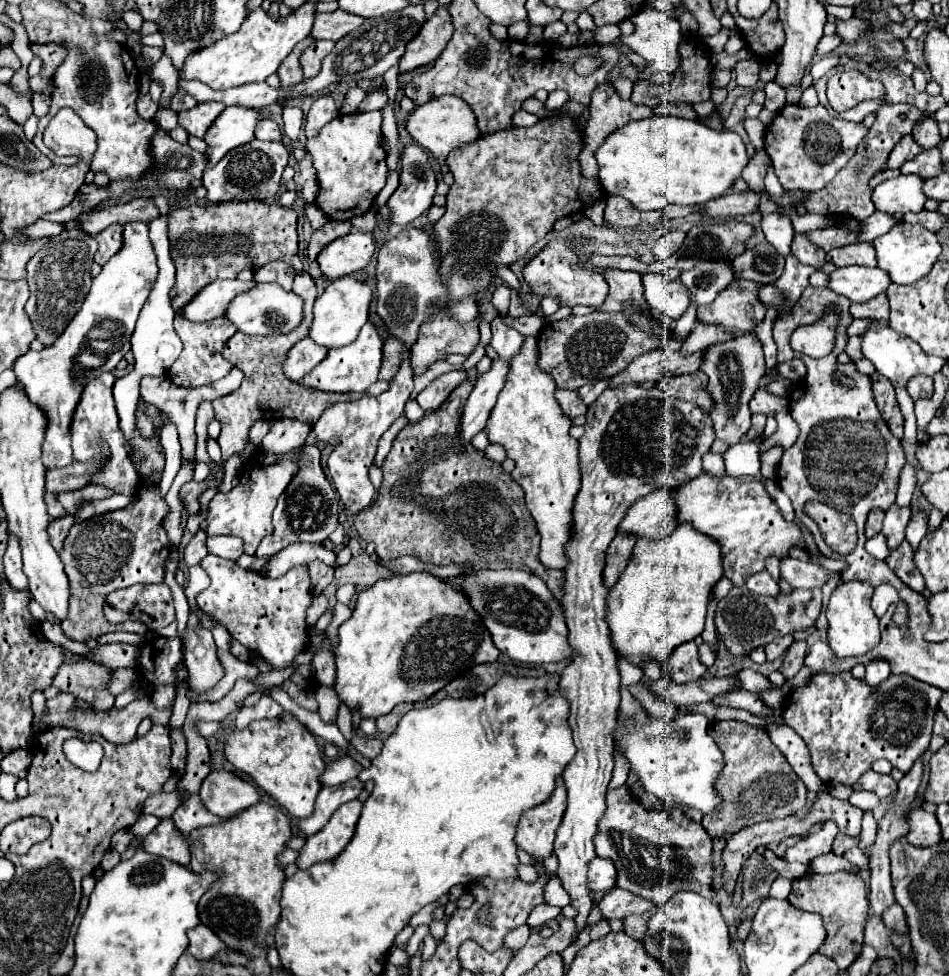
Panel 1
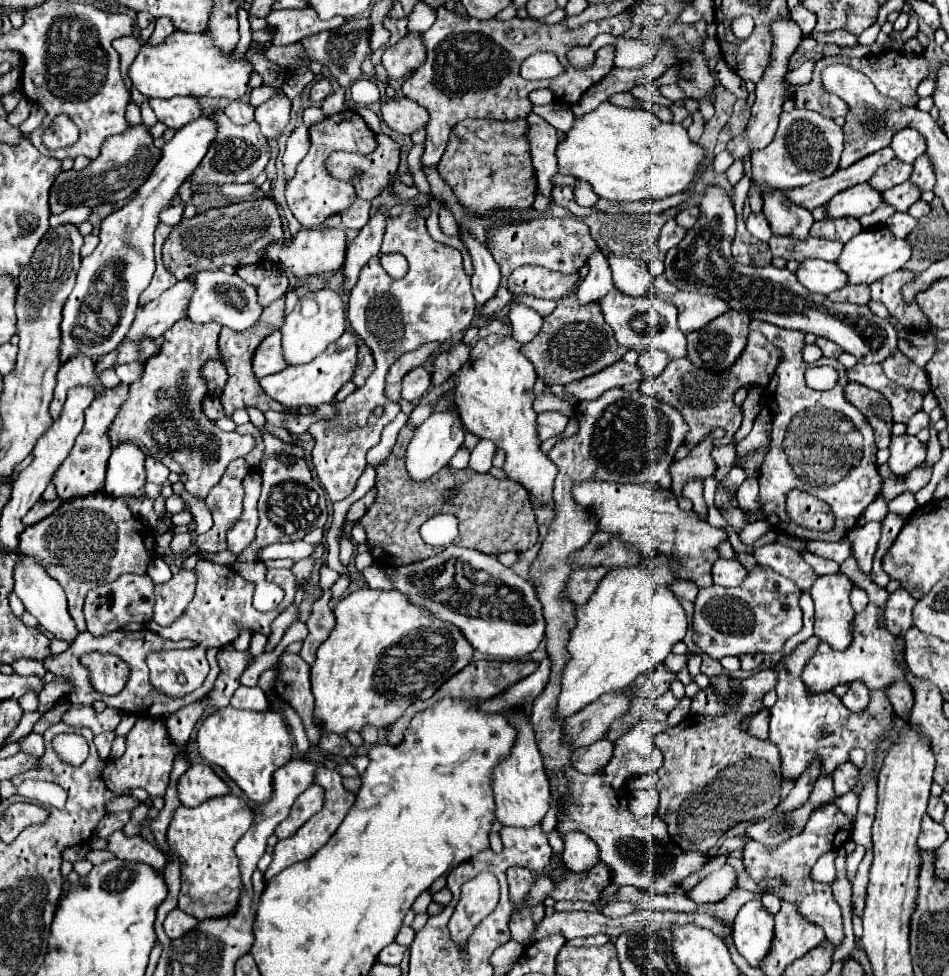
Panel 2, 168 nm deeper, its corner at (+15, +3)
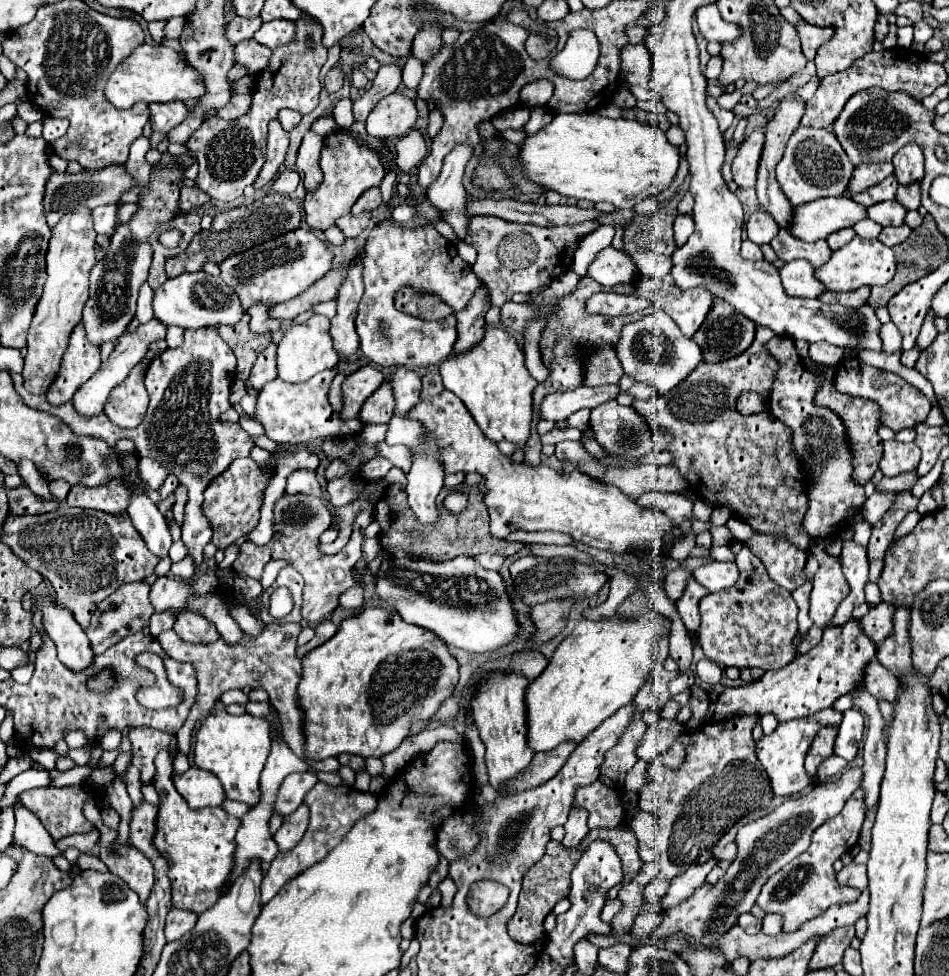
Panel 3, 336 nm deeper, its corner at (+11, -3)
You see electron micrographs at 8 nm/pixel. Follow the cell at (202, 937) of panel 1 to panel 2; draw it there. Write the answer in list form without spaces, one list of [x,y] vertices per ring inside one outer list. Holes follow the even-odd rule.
[[[175,908],[167,914],[167,918],[163,922],[163,928],[165,928],[165,934],[169,938],[181,938],[181,934],[189,932],[195,924],[197,924],[197,918],[193,918],[191,914],[185,914],[183,910]]]

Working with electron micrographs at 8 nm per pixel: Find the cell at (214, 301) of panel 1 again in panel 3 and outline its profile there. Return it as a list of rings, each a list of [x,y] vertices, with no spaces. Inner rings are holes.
[[[155,318],[153,320],[149,320],[147,324],[139,324],[133,332],[129,332],[129,334],[123,334],[121,338],[119,338],[119,344],[115,346],[115,350],[111,352],[111,356],[101,364],[101,368],[73,394],[73,408],[77,410],[77,414],[81,414],[81,416],[97,416],[97,412],[103,412],[103,406],[105,406],[105,400],[107,400],[107,396],[109,396],[109,392],[117,386],[117,384],[121,384],[123,380],[125,380],[125,376],[135,368],[135,364],[139,364],[143,358],[145,358],[145,354],[147,354],[147,350],[149,350],[149,346],[153,344],[153,342],[157,342],[157,340],[165,340],[165,334],[167,334],[167,328],[165,328],[165,324],[159,324]]]

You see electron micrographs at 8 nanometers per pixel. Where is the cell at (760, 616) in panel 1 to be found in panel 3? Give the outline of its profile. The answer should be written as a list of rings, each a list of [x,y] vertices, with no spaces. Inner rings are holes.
[[[743,542],[743,548],[737,554],[737,566],[739,566],[739,580],[735,586],[707,594],[699,602],[699,612],[701,612],[701,626],[697,630],[697,642],[703,648],[705,656],[719,666],[737,666],[737,668],[761,668],[761,670],[777,670],[787,666],[795,658],[795,648],[793,648],[793,638],[797,634],[797,604],[791,596],[791,592],[785,592],[785,588],[777,588],[773,580],[769,580],[769,574],[765,572],[765,566],[753,552],[749,552],[749,546]]]

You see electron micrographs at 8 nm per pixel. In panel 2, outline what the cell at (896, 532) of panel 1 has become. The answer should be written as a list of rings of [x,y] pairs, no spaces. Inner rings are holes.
[[[867,522],[861,530],[851,528],[845,538],[851,542],[853,558],[857,560],[857,566],[863,574],[871,572],[871,562],[873,554],[877,550],[877,538],[881,536],[881,522]]]

